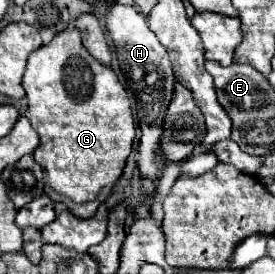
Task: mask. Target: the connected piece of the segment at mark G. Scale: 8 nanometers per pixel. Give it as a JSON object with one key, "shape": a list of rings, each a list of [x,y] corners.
{"shape":[[[77,29],[57,33],[49,45],[43,45],[29,55],[23,87],[29,101],[29,121],[41,139],[33,159],[45,171],[45,195],[53,201],[65,203],[67,209],[79,219],[93,217],[97,207],[109,197],[115,181],[121,177],[133,149],[135,123],[125,87],[119,83],[113,69],[89,57]]]}

